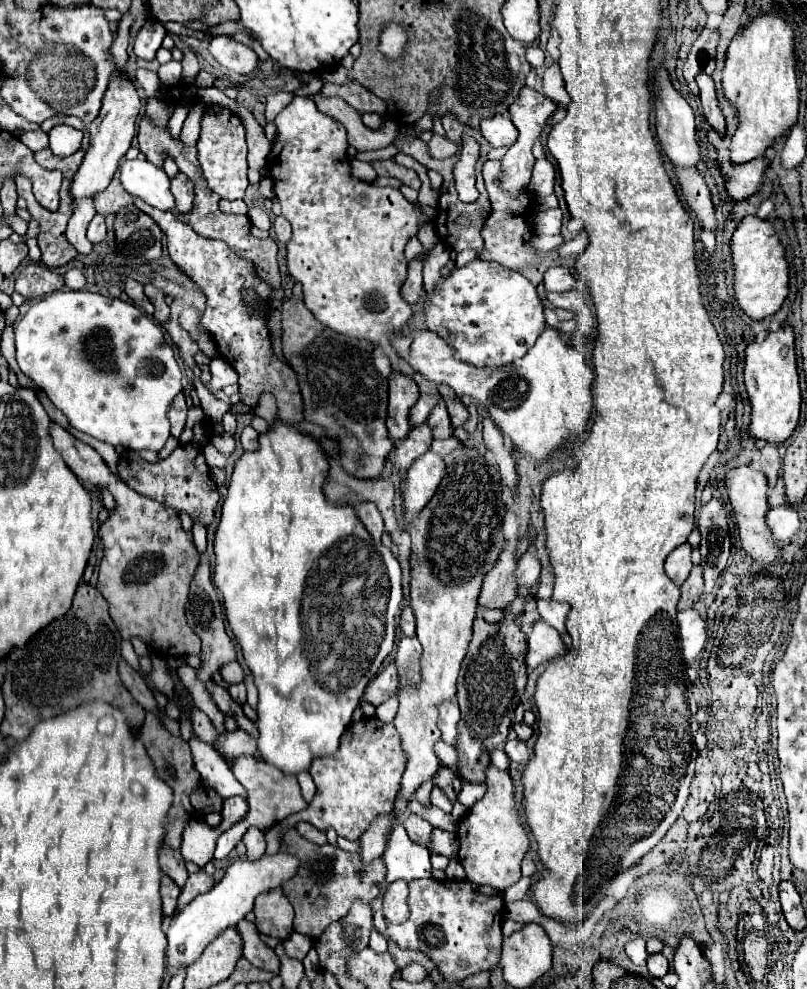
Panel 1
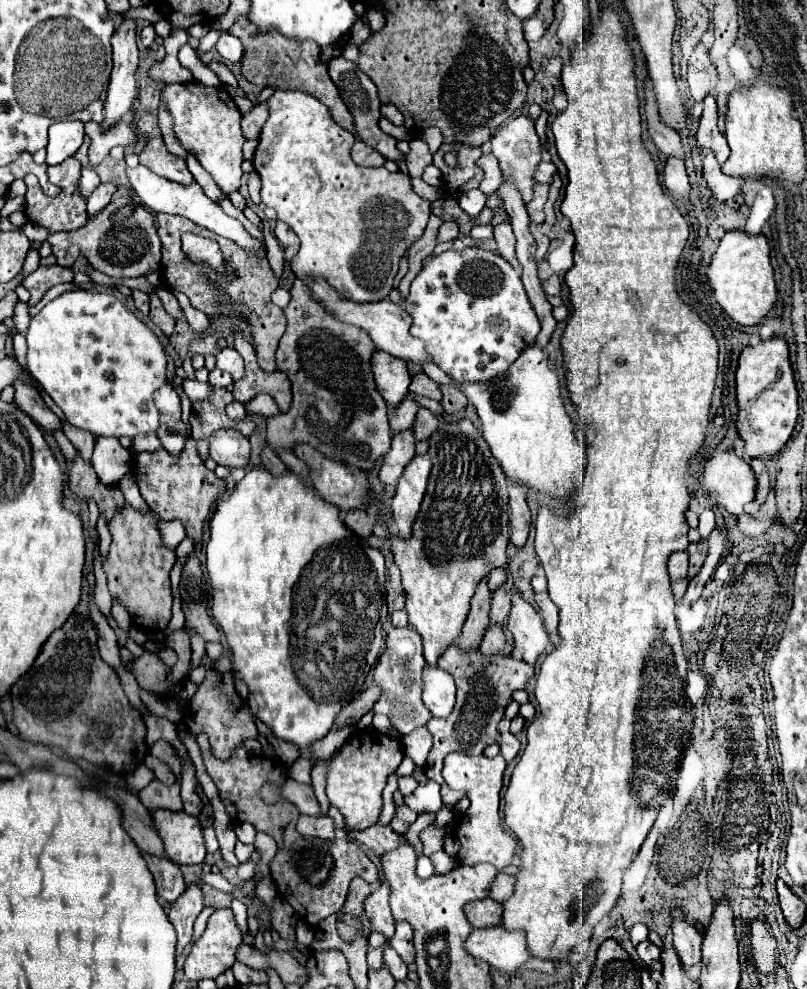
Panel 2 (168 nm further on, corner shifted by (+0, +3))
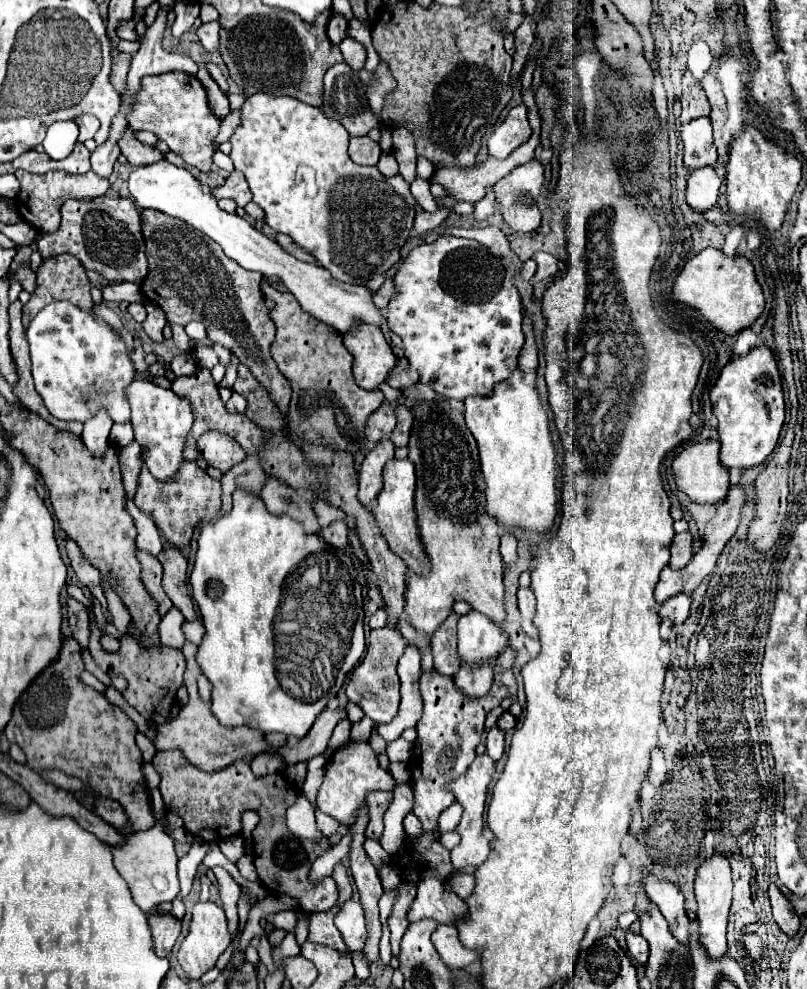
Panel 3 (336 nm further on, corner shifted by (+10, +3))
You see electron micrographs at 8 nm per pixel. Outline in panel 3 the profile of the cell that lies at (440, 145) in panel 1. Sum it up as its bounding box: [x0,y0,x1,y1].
[393,128,417,182]

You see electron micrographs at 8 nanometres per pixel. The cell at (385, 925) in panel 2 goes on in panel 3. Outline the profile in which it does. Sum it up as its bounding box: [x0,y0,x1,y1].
[335,900,367,952]

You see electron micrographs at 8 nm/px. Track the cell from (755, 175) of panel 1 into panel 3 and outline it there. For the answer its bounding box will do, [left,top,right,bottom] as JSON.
[687,166,721,210]

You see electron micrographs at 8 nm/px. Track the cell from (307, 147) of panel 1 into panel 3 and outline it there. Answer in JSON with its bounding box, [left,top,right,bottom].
[231,94,415,286]

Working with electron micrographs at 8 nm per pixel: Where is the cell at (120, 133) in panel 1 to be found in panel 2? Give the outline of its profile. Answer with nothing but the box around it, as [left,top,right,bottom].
[103,18,139,126]

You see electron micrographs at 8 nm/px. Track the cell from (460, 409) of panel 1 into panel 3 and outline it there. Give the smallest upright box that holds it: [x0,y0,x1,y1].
[389,358,419,390]

